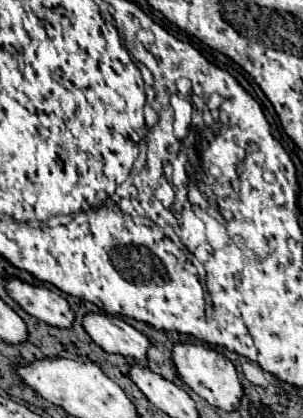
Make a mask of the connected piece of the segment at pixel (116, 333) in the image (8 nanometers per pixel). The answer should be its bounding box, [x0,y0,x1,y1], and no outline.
[83,313,149,361]

